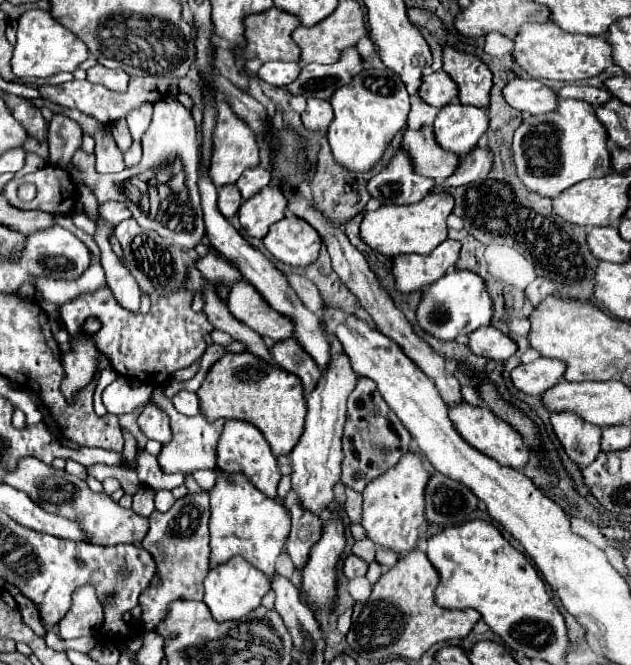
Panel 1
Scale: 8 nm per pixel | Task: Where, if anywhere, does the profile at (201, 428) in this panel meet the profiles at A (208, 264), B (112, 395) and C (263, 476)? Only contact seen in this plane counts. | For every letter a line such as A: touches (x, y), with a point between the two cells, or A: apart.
A: apart
B: touches (153, 392)
C: touches (218, 443)

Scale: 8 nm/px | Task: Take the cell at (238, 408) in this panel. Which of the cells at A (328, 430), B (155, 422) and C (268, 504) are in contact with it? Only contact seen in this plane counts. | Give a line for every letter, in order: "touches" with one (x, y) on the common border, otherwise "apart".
A: touches (303, 425)
B: apart
C: apart

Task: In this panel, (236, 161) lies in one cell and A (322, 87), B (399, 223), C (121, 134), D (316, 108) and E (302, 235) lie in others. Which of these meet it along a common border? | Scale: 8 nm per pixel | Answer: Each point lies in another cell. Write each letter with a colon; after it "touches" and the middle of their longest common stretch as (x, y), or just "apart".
A: apart
B: apart
C: apart
D: apart
E: apart

